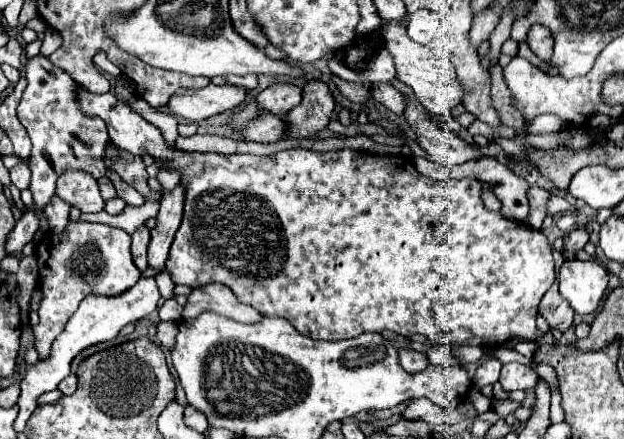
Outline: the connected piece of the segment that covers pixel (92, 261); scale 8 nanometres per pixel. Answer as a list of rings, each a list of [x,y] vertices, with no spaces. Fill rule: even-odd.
[[[69,224],[63,234],[45,234],[43,240],[35,248],[37,266],[39,266],[39,288],[41,288],[41,304],[39,304],[39,324],[33,326],[35,350],[39,352],[39,360],[51,354],[51,342],[63,332],[63,326],[79,308],[79,302],[87,294],[99,296],[117,296],[137,284],[141,272],[131,260],[131,236],[107,224]],[[87,244],[95,244],[95,252],[99,256],[83,256],[83,248]]]

